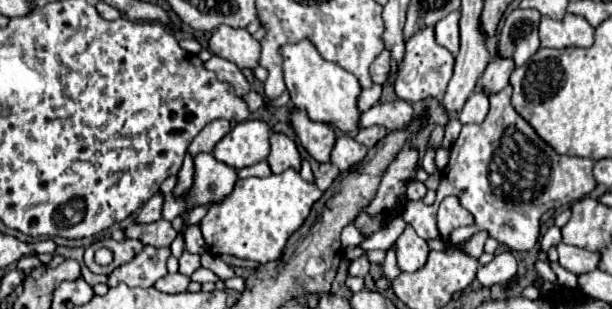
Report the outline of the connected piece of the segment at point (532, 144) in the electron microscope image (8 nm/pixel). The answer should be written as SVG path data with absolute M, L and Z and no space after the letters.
M512 86L494 92L490 98L490 114L482 124L466 124L458 140L450 148L450 162L442 174L432 206L408 202L402 218L420 238L438 238L436 212L446 196L456 196L460 204L472 212L474 226L460 228L450 234L452 242L464 242L478 230L486 230L508 250L530 250L540 236L540 216L548 208L560 208L580 200L594 190L594 160L558 154L548 146L536 130L512 108Z

